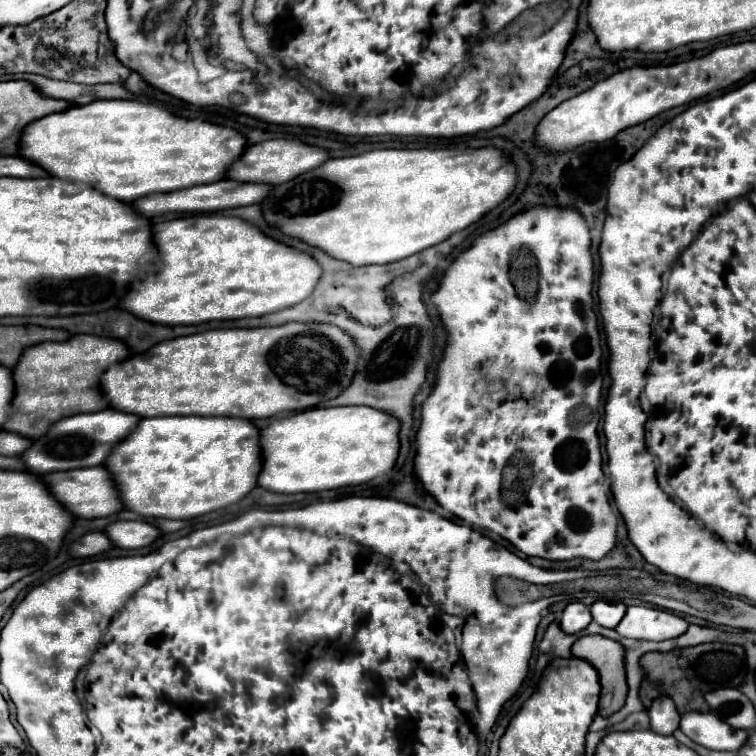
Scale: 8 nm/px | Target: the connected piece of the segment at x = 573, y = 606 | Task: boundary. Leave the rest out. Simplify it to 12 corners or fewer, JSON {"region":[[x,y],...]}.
{"region":[[573,601],[565,607],[561,629],[577,633],[591,623],[585,603]]}

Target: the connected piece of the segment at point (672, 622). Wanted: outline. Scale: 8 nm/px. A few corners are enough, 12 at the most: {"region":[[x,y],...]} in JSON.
{"region":[[631,605],[615,629],[623,637],[663,641],[689,623],[675,613]]}

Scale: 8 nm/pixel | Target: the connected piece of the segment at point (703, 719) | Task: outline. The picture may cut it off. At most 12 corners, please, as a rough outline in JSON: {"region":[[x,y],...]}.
{"region":[[683,713],[681,731],[707,749],[731,751],[749,737],[715,713]]}

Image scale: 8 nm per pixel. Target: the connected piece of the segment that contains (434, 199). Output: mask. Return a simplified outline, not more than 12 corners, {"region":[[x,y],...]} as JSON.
{"region":[[497,147],[373,149],[273,189],[265,219],[361,265],[501,205]]}

